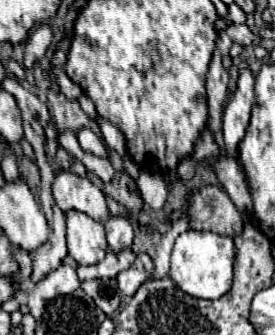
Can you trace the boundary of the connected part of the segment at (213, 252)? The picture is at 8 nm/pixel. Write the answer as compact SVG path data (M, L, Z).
M189 229L181 233L173 245L171 255L171 279L185 293L199 299L219 299L233 285L233 263L235 263L235 243L233 237L221 237L217 233L205 233Z

